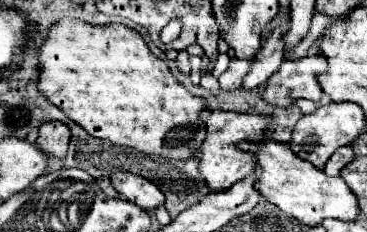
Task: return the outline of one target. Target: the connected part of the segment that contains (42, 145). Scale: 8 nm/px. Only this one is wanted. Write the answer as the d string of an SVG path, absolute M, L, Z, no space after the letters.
M53 121L53 123L43 123L39 127L39 137L37 137L37 147L49 155L49 157L57 157L57 159L65 159L67 155L67 147L69 147L69 139L71 139L71 131L67 125Z

